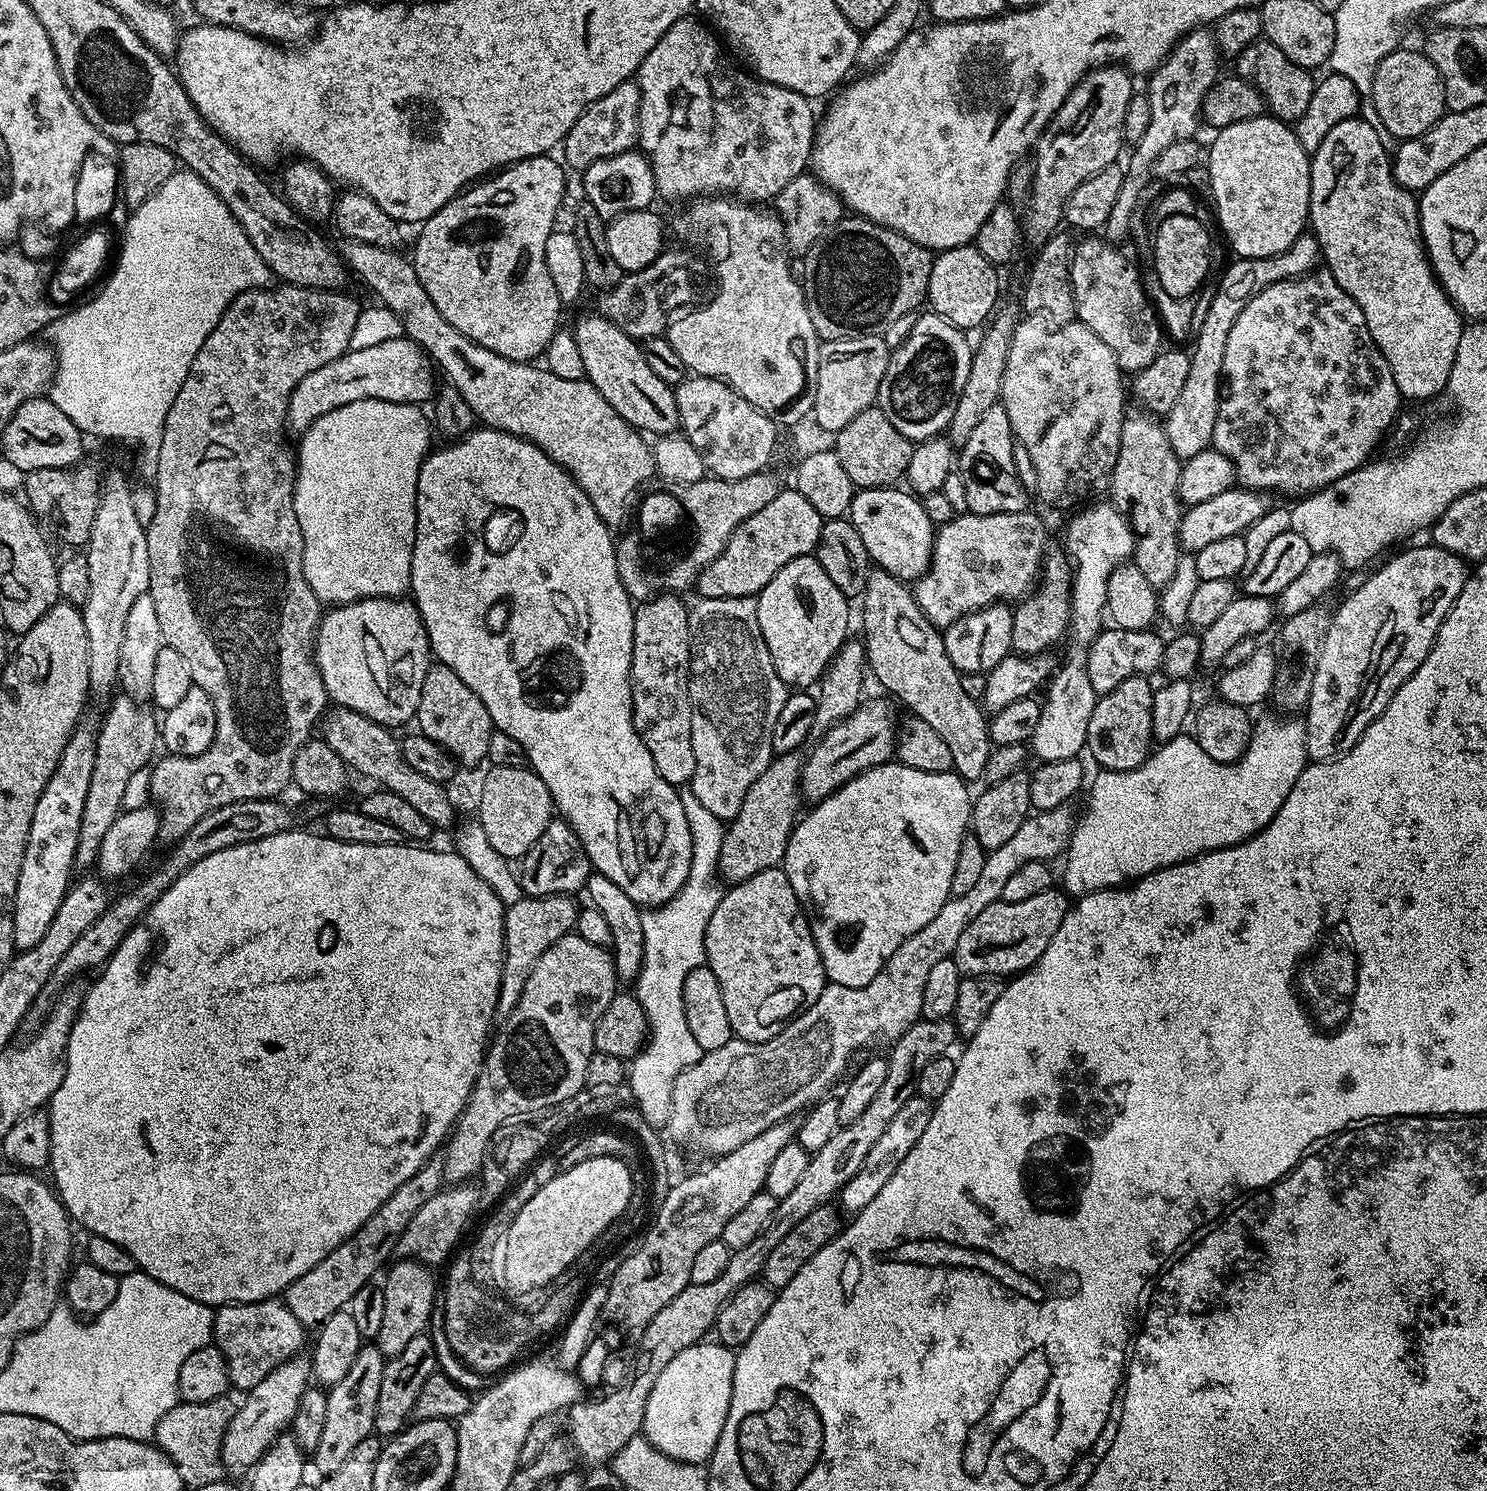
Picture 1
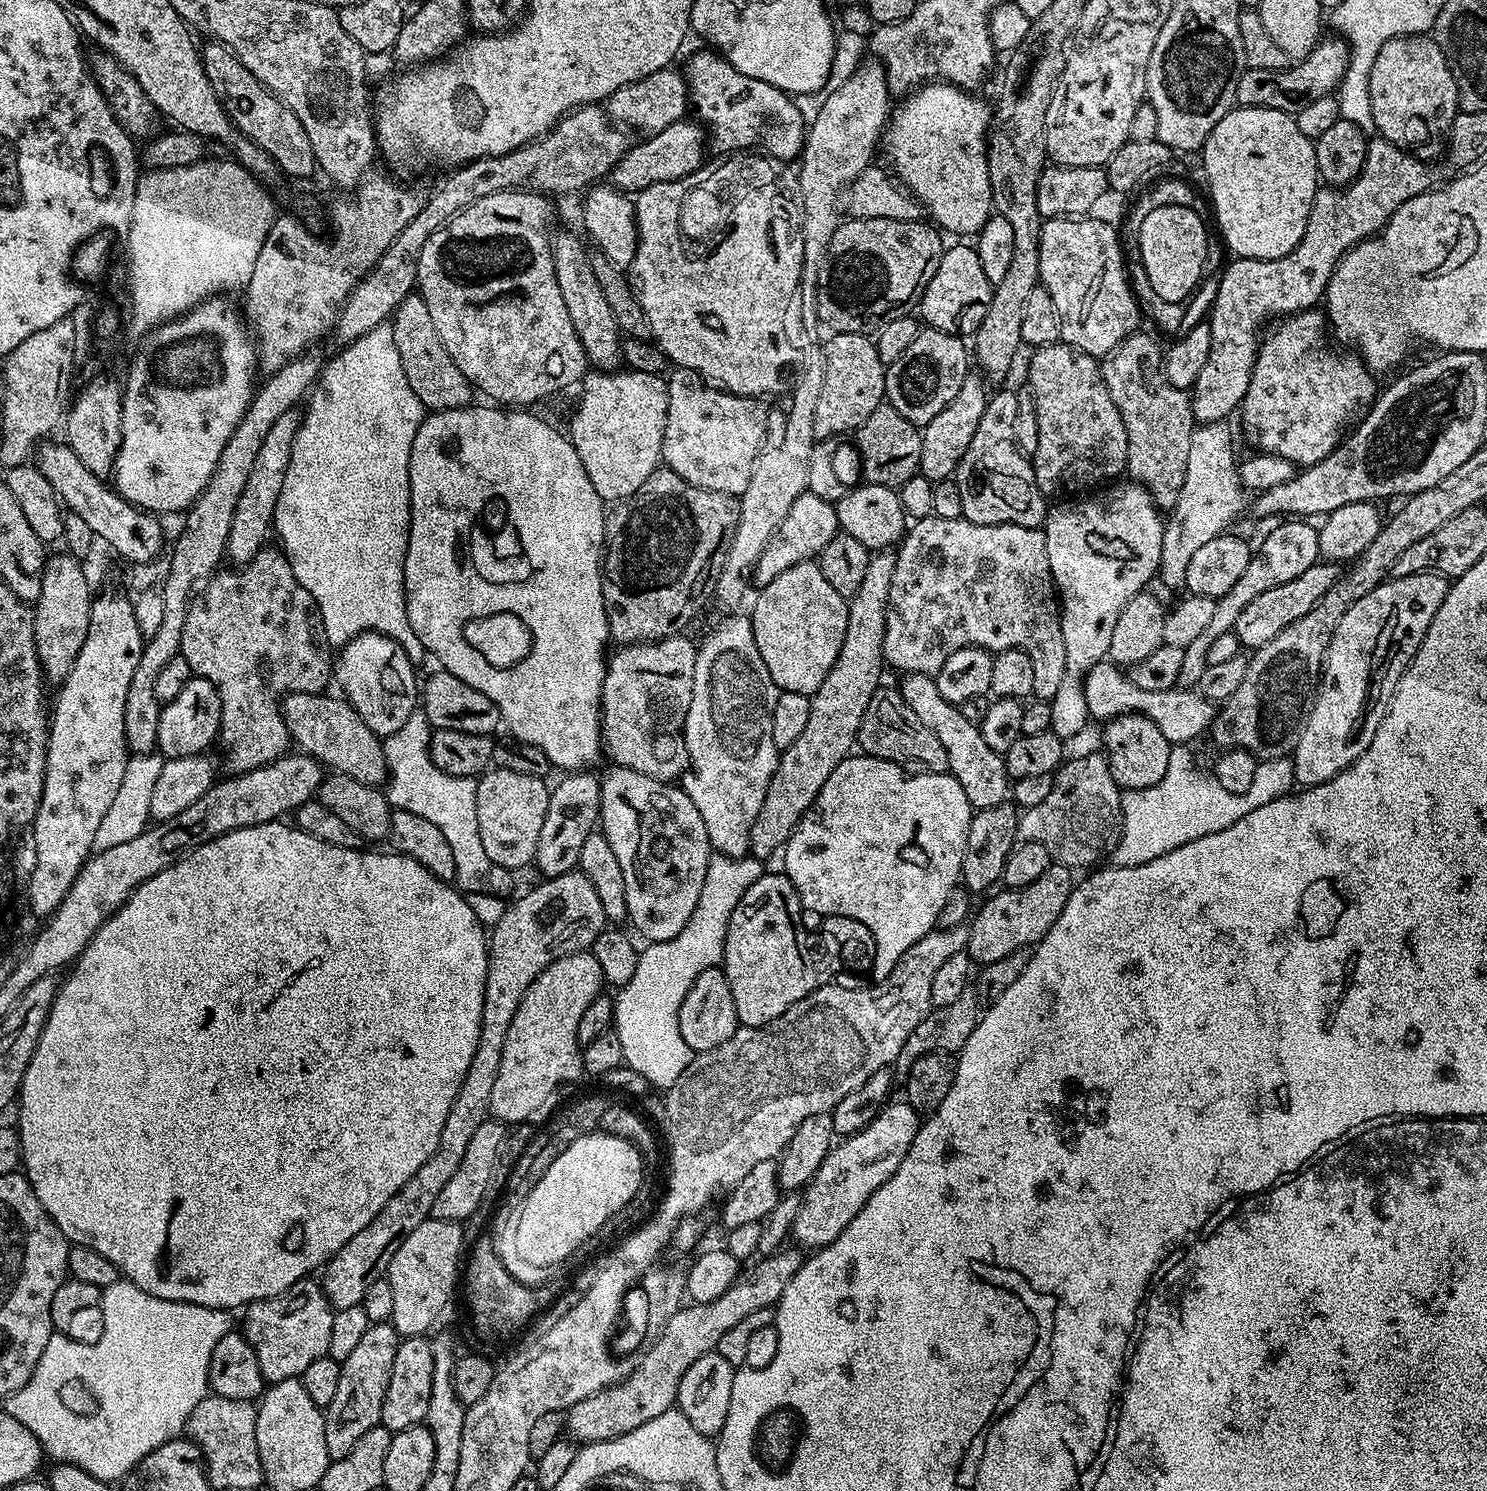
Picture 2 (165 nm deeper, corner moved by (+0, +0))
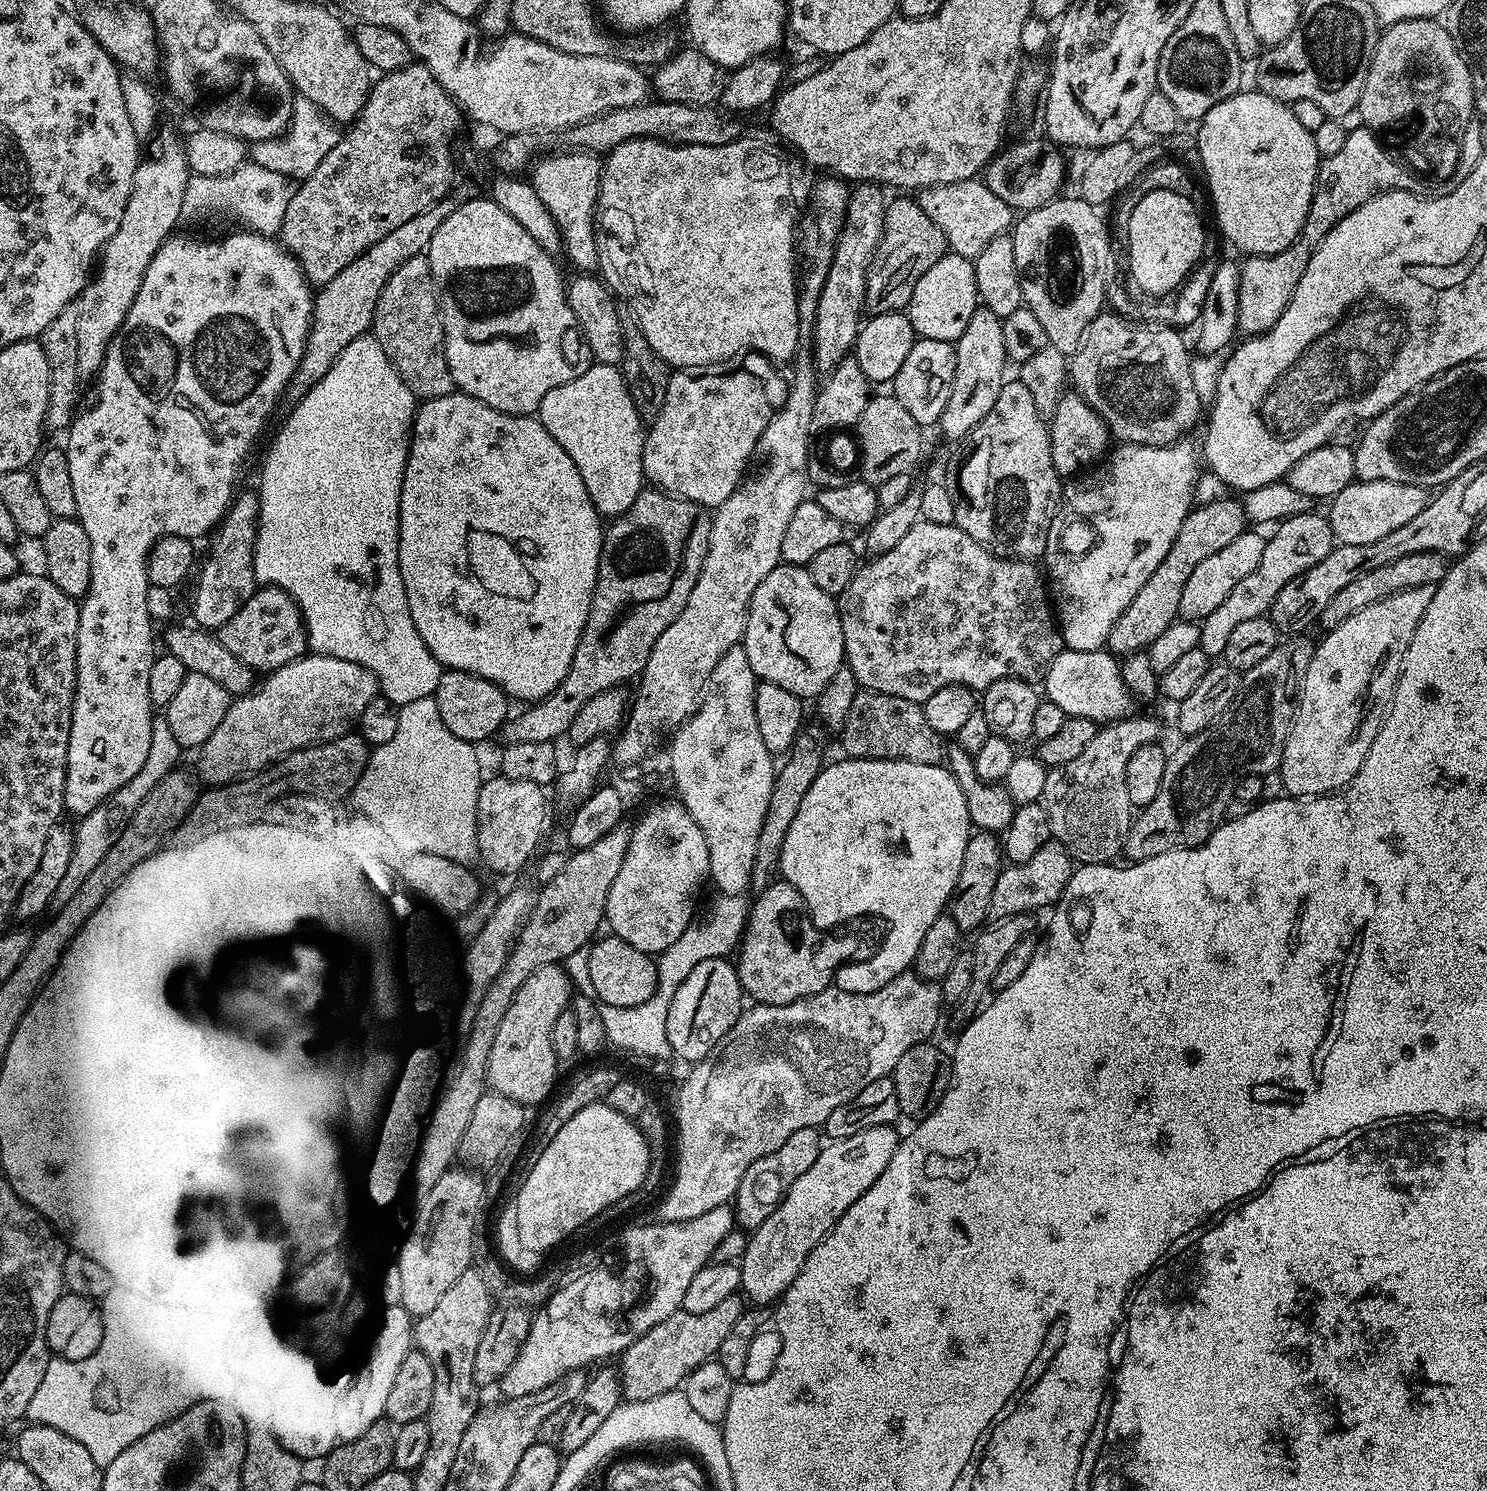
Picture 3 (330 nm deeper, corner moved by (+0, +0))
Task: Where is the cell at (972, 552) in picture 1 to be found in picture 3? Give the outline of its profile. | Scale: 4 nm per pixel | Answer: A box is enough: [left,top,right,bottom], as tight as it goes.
[838,520,1065,702]

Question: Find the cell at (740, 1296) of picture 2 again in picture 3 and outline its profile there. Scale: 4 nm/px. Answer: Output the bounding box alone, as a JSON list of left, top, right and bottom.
[618,1294,745,1402]

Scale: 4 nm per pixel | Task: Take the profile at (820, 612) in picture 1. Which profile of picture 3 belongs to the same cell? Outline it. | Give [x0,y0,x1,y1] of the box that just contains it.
[742,562,845,701]

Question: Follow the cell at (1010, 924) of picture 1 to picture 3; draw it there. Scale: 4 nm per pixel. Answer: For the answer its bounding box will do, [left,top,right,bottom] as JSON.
[989,839,1074,922]

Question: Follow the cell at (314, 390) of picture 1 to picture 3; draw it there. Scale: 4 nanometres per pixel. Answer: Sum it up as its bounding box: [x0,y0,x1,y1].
[191,491,259,630]

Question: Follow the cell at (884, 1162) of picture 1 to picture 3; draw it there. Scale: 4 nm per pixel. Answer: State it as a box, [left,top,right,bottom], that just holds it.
[738,1124,902,1306]

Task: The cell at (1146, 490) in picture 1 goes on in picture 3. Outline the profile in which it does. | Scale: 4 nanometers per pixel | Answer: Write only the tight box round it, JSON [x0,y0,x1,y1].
[1070,311,1202,448]

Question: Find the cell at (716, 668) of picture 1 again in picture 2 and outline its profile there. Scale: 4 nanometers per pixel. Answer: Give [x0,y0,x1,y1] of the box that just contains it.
[682,615,780,858]

